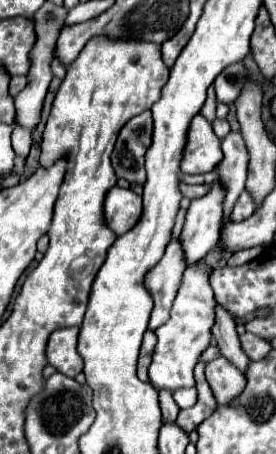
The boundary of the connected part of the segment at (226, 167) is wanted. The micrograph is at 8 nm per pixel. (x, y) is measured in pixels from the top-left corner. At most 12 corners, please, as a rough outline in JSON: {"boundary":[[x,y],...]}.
{"boundary":[[238,130],[222,140],[224,160],[218,166],[228,190],[224,224],[244,192],[248,150]]}

